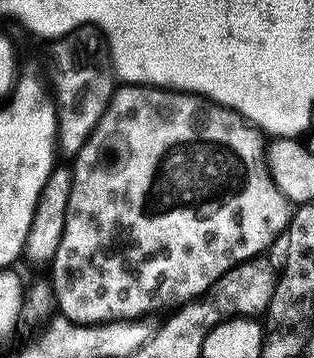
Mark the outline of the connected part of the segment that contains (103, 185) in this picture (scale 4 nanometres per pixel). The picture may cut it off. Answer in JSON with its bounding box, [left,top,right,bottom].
[51,83,291,325]

